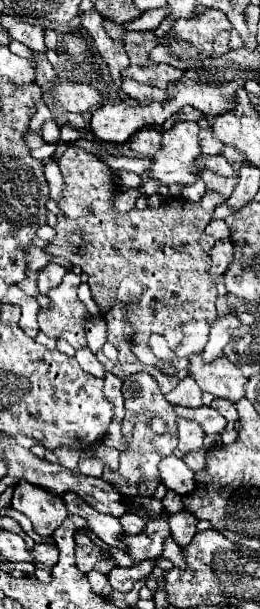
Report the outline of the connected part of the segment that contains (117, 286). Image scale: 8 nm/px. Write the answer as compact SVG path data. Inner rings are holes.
M69 147L61 161L57 163L63 179L65 189L63 197L57 201L59 213L57 213L57 235L49 243L47 251L51 255L59 255L69 259L71 263L79 265L89 275L89 287L93 293L93 299L97 301L103 319L107 321L107 341L119 347L121 341L129 343L149 343L149 337L153 333L163 333L165 329L177 329L185 321L209 321L213 323L217 319L217 289L211 281L207 269L211 265L209 251L215 245L215 239L205 233L205 227L211 221L211 215L217 205L225 201L219 193L205 193L199 203L189 203L185 199L167 199L161 207L153 209L131 209L129 213L117 213L113 209L113 177L109 173L109 167L95 159L91 153ZM75 229L81 229L85 233L87 247L81 251L73 251L73 247L67 243L67 235Z

